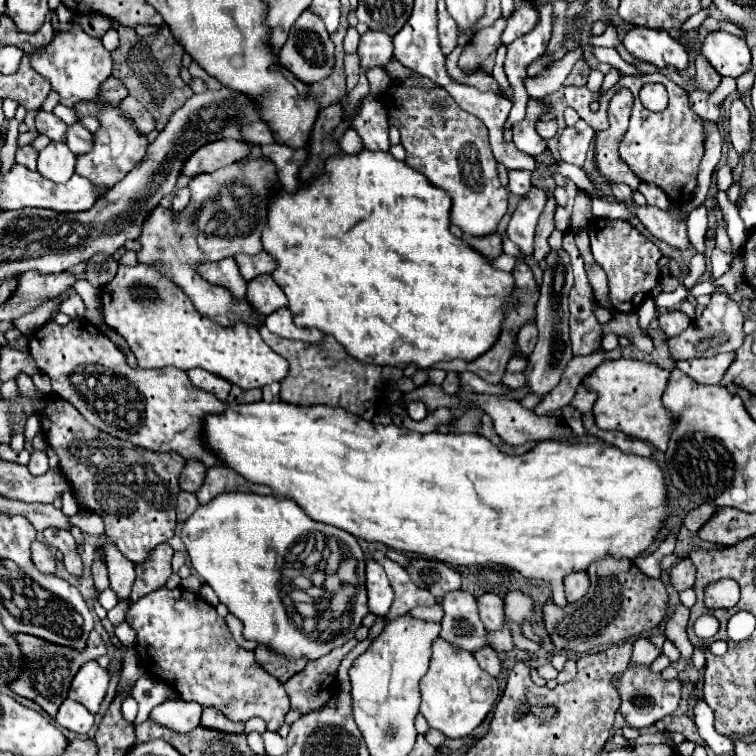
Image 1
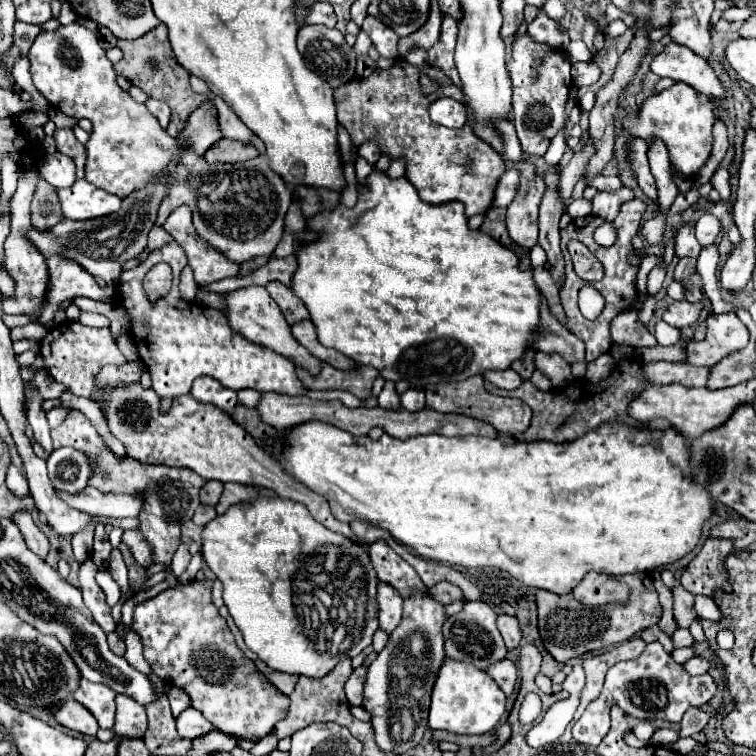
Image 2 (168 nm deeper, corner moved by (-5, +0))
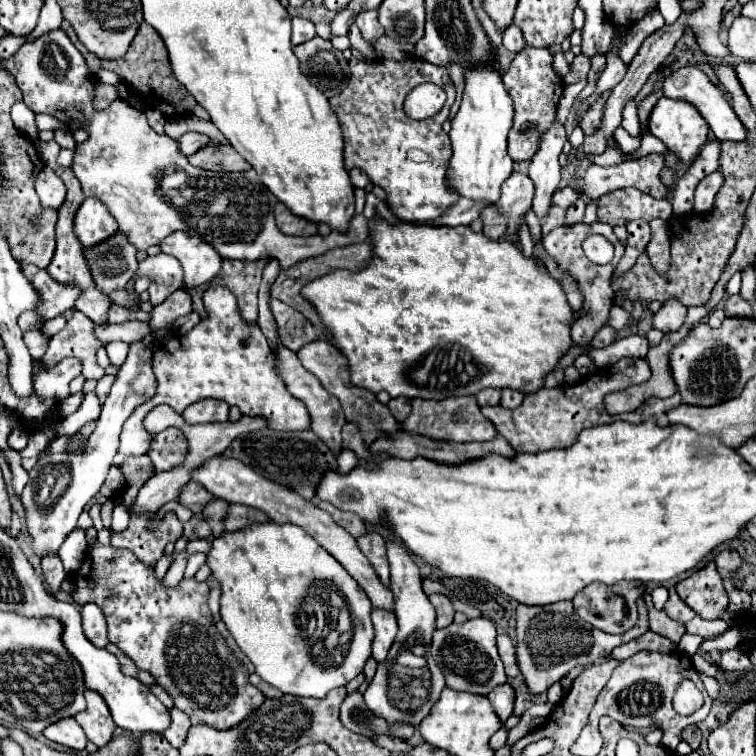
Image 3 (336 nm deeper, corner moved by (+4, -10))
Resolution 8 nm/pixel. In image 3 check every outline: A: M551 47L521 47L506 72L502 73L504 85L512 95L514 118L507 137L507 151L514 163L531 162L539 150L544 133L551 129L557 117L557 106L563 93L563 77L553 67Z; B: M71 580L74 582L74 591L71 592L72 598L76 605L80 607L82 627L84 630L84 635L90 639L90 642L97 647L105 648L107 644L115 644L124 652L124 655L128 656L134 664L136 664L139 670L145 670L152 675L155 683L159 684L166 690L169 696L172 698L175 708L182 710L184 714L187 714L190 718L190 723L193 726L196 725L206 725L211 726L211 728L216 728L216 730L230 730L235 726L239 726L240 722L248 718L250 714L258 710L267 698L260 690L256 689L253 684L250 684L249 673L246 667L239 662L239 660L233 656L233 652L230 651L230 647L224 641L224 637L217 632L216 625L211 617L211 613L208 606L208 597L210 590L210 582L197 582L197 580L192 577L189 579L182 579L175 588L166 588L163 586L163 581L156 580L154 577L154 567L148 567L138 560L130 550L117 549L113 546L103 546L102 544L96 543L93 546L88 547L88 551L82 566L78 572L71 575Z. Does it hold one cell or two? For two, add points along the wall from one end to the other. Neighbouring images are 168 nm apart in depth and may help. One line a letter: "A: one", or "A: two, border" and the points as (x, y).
A: one
B: two, border (80, 607), (88, 601), (93, 601), (100, 608), (105, 616), (109, 642)

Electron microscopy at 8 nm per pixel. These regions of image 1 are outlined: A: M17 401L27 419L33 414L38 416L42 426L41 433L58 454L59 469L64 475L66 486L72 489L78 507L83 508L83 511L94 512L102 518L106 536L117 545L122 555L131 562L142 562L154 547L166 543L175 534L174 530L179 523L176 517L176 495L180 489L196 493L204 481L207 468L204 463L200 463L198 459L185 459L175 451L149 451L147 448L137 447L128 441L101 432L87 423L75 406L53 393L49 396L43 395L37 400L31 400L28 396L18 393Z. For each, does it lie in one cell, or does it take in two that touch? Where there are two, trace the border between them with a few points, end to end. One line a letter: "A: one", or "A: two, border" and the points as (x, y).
A: two, border (185, 459), (178, 474), (178, 485), (181, 488)

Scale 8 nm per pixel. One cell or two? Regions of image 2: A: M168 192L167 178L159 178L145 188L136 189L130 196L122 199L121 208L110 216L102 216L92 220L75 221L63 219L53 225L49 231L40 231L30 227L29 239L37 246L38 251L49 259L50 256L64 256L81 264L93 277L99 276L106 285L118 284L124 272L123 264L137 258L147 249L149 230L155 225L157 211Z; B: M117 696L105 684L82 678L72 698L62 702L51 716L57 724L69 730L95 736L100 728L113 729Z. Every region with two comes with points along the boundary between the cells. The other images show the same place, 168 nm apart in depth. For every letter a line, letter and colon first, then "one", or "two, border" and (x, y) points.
A: one
B: two, border (73, 696), (92, 715), (99, 728)

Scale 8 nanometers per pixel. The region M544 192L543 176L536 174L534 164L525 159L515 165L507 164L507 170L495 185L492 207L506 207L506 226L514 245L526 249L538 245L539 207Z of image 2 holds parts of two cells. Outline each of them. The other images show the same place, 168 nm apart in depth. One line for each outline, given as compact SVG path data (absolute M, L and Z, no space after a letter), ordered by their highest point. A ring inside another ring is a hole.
M523 159L514 166L520 182L513 201L506 207L506 226L514 245L530 249L538 245L539 207L545 183L531 162Z
M507 164L507 170L497 181L493 195L492 207L507 207L513 201L519 187L520 176L515 166Z

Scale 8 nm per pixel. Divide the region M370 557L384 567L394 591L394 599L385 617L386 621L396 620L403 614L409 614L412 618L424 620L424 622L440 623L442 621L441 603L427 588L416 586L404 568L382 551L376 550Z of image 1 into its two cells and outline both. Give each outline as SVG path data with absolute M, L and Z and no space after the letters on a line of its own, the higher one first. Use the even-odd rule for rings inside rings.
M376 550L370 555L373 560L384 567L390 586L394 591L394 599L385 617L386 621L396 620L403 614L419 607L431 607L439 603L427 588L420 588L412 582L402 566L382 551Z
M439 602L431 607L419 607L413 609L409 612L409 615L412 618L424 620L424 622L440 623L443 617L443 609L441 603Z

